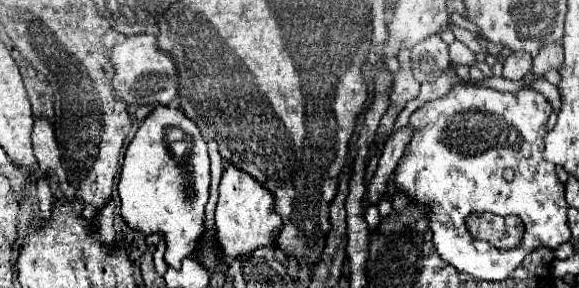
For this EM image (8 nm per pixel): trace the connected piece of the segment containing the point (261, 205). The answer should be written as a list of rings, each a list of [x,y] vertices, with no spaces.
[[[229,165],[223,171],[219,183],[219,201],[215,209],[215,225],[217,225],[217,239],[223,247],[227,257],[241,257],[251,255],[259,247],[275,247],[277,231],[281,231],[281,217],[273,211],[273,193],[267,187],[261,187],[251,175],[245,171]]]

